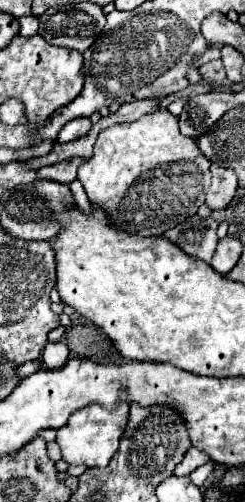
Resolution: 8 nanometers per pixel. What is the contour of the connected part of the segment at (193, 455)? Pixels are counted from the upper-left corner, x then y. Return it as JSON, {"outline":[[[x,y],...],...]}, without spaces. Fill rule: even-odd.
{"outline":[[[191,446],[185,452],[185,458],[175,466],[175,474],[177,476],[189,476],[195,468],[203,466],[207,460],[209,460],[209,456],[205,456],[205,452],[201,452],[201,450],[197,450],[197,448]]]}

